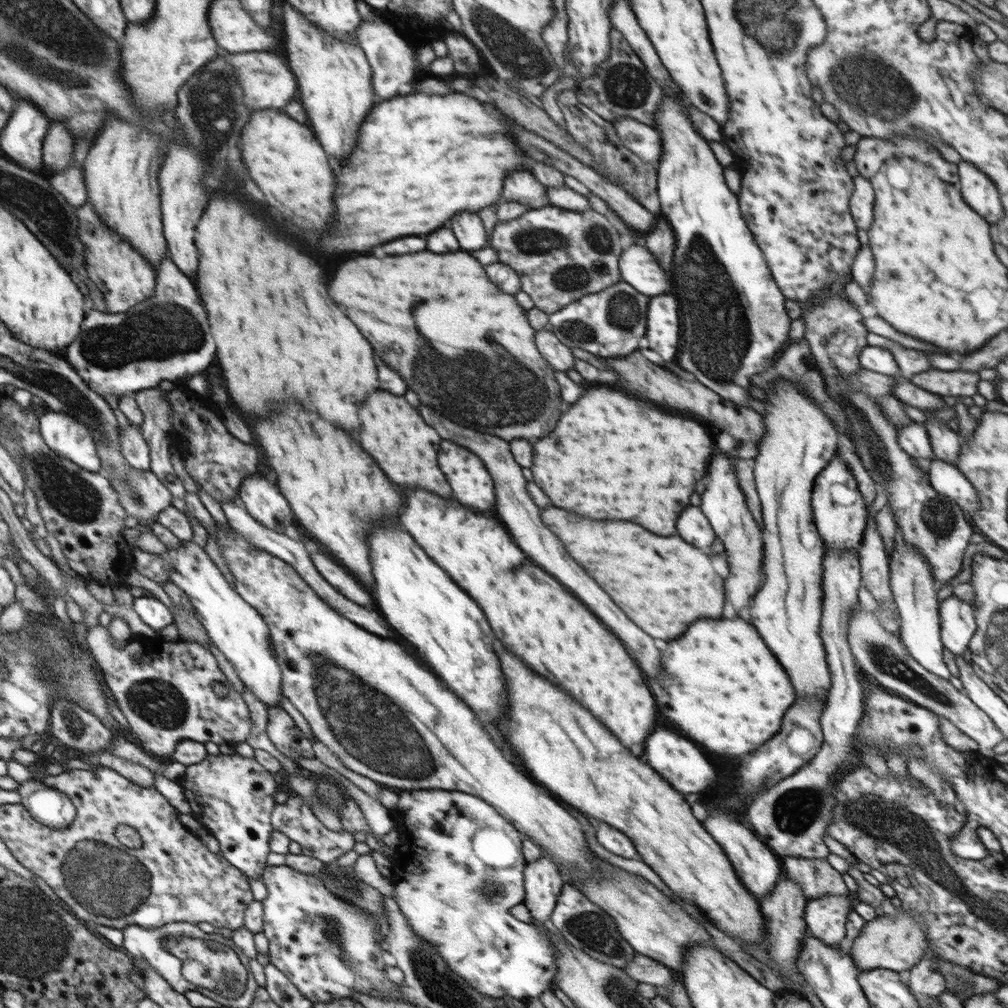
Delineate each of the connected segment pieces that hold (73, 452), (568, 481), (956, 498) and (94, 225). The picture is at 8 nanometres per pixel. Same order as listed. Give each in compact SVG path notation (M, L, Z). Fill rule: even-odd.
M48 410L39 418L39 433L62 458L88 472L101 472L101 462L90 426L63 411Z
M592 388L588 392L584 392L558 420L556 428L540 438L536 444L534 444L534 464L532 464L532 472L534 472L534 482L546 492L546 496L550 496L550 502L558 508L564 508L568 512L576 512L584 518L590 518L590 520L626 520L626 522L636 522L640 526L644 526L646 530L652 530L654 534L660 534L660 536L670 536L676 532L676 518L678 514L690 504L690 494L694 490L694 484L706 474L706 468L708 468L708 462L710 462L710 456L714 454L714 444L710 440L710 436L706 434L706 430L698 424L698 422L692 422L692 420L686 420L686 418L678 418L678 416L670 416L670 414L664 414L660 412L658 408L654 406L648 406L646 402L630 396L630 394L624 394L620 390L608 390L608 388Z
M938 458L929 461L927 465L928 480L940 496L946 496L952 503L956 502L967 517L972 517L980 509L976 490L972 488L968 478L957 470L957 466Z
M89 200L77 208L77 217L80 226L79 239L85 246L85 264L89 278L101 290L107 312L124 313L150 298L156 286L154 267L127 240L100 220Z

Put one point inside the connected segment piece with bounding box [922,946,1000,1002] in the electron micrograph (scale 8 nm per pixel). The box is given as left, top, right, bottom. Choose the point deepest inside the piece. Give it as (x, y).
(962, 982)

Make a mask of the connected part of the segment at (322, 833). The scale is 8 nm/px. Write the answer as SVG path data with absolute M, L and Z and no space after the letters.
M294 795L288 797L286 803L277 804L271 814L271 823L274 829L286 833L291 841L297 842L301 846L301 854L308 855L323 863L336 861L339 856L352 850L356 836L352 836L343 828L339 831L333 831L326 828L324 824L312 813L311 805L304 804L303 797Z

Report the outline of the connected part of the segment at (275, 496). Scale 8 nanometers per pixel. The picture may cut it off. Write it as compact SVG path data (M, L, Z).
M258 472L250 475L240 485L237 496L248 514L276 533L284 533L286 528L295 524L290 504L280 493L278 484L269 482L267 476Z

